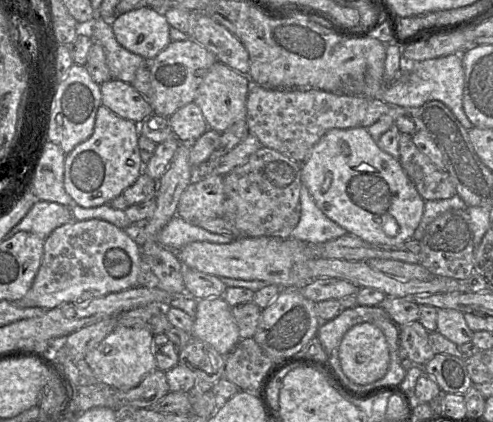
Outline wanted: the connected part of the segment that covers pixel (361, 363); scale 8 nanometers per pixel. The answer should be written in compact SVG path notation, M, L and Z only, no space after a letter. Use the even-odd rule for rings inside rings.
M369 322L351 327L338 347L343 373L359 385L374 383L385 376L389 367L389 350L382 330Z

